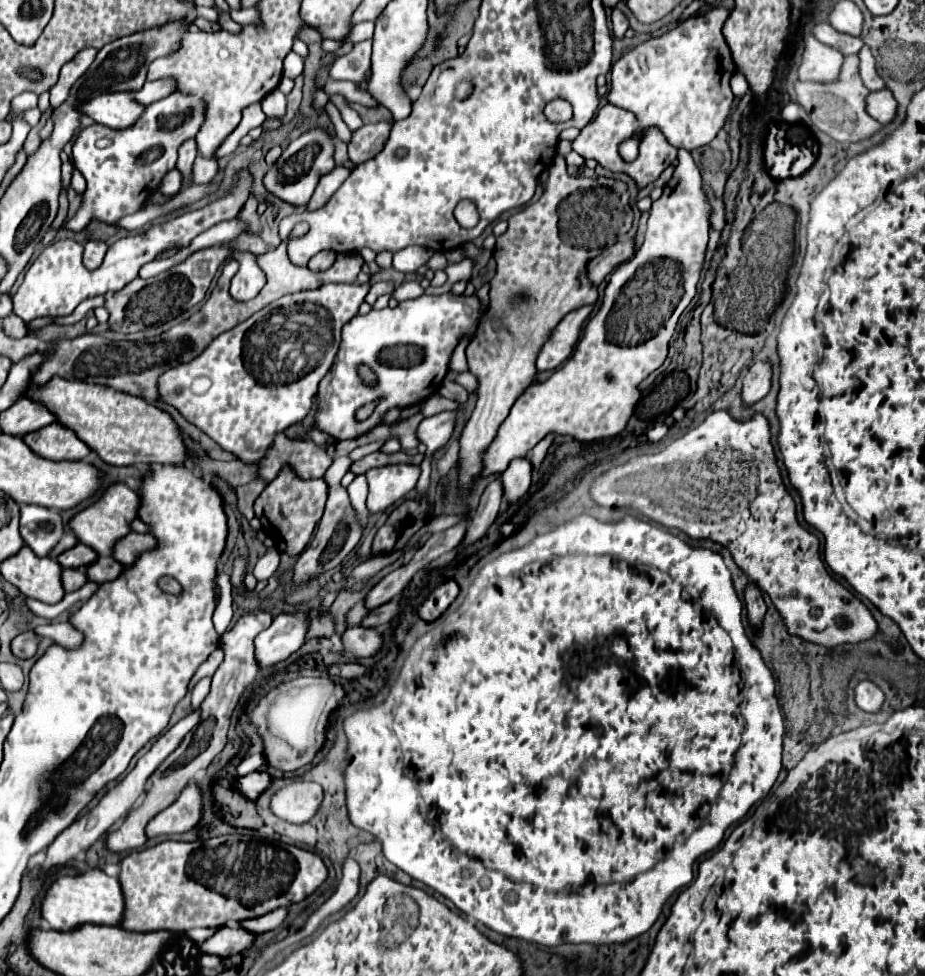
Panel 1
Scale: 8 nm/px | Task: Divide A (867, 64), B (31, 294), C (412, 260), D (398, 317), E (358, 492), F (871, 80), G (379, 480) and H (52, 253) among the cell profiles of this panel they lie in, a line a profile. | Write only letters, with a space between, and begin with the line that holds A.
A F
B H
C
D
E
G

